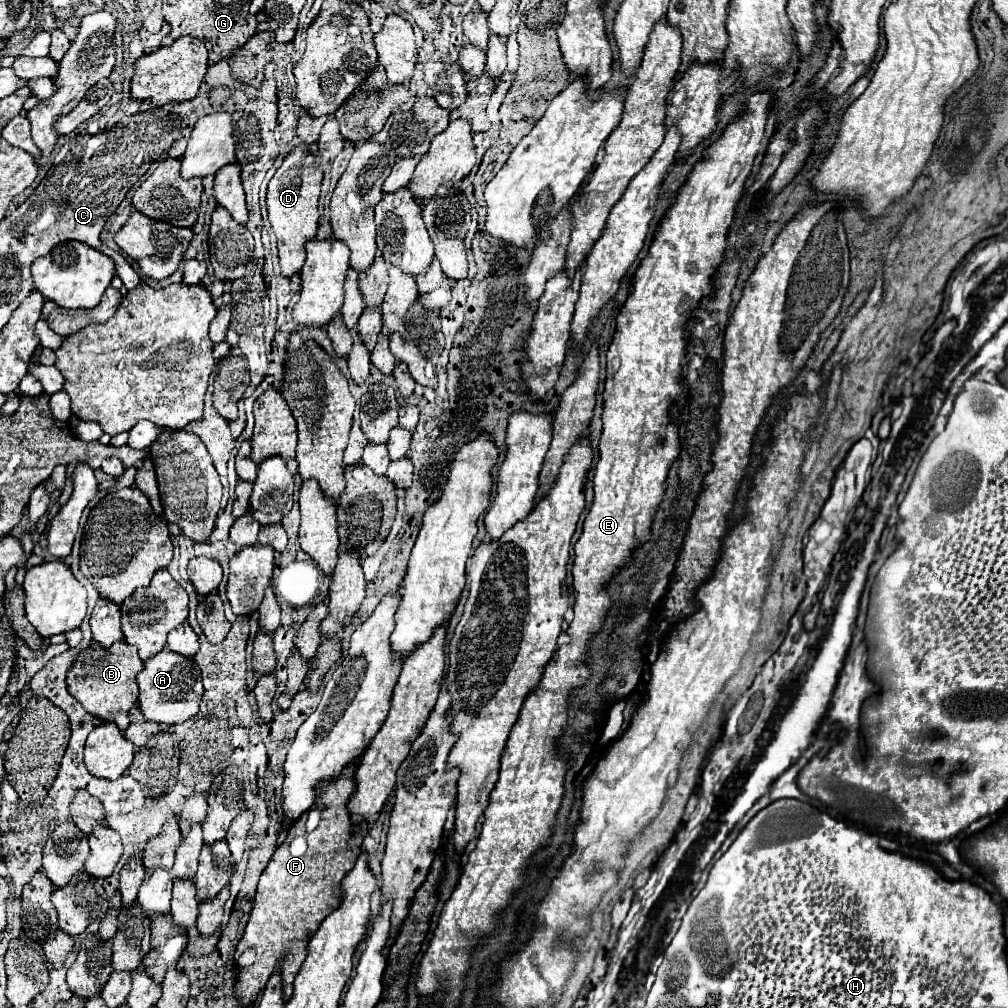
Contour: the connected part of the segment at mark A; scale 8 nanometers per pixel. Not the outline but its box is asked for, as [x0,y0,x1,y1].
[136,647,204,725]

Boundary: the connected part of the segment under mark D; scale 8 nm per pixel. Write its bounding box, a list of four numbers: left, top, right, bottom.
[266,145,324,277]

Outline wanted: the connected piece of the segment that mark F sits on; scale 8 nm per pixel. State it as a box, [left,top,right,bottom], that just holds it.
[234,767,368,1007]

